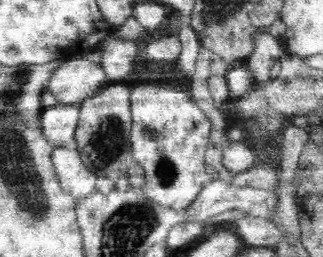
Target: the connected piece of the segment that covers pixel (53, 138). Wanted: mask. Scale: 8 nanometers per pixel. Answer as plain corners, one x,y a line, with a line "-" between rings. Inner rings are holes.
57,104
41,115
41,129
53,147
76,149
75,132
80,113
80,104

